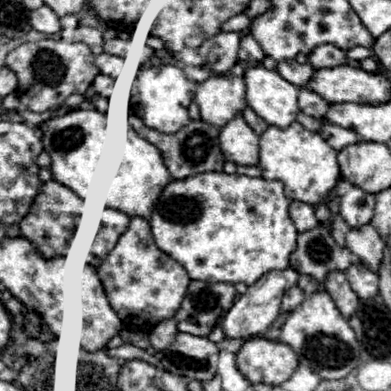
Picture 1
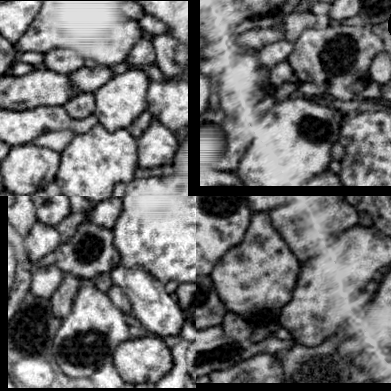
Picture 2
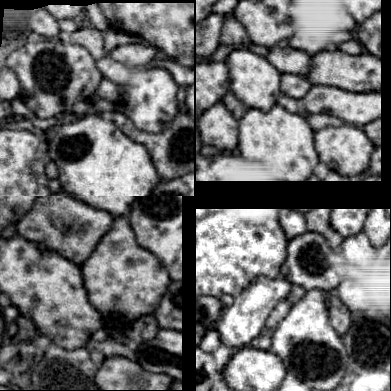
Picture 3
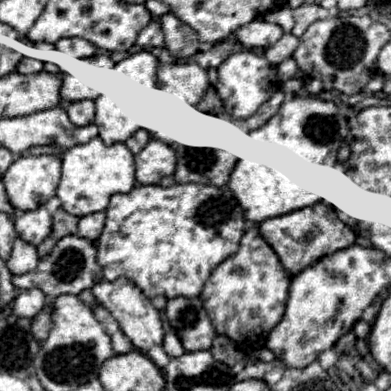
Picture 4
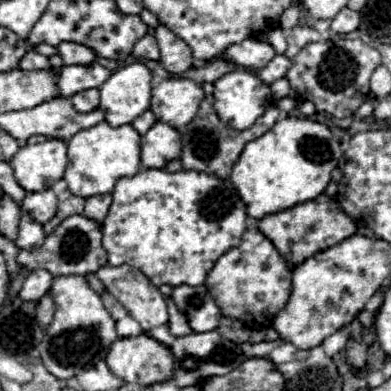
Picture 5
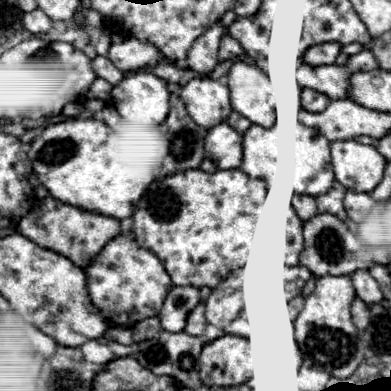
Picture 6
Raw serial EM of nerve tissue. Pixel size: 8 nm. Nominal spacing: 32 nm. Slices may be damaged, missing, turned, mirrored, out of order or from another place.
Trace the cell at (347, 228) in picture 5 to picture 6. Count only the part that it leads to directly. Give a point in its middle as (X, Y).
(78, 235)

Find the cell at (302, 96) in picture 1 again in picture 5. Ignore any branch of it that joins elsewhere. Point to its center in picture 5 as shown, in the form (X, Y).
(87, 101)

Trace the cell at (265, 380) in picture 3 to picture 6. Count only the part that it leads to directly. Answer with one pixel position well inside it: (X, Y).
(228, 360)

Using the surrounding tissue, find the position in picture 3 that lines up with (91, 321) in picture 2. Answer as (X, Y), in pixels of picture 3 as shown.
(308, 333)

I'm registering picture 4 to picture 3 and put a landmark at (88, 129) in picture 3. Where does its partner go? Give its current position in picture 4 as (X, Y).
(307, 108)

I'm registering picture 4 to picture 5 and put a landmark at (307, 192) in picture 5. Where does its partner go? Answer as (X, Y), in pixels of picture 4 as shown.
(304, 201)

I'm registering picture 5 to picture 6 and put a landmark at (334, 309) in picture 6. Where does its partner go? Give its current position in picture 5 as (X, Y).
(69, 309)

